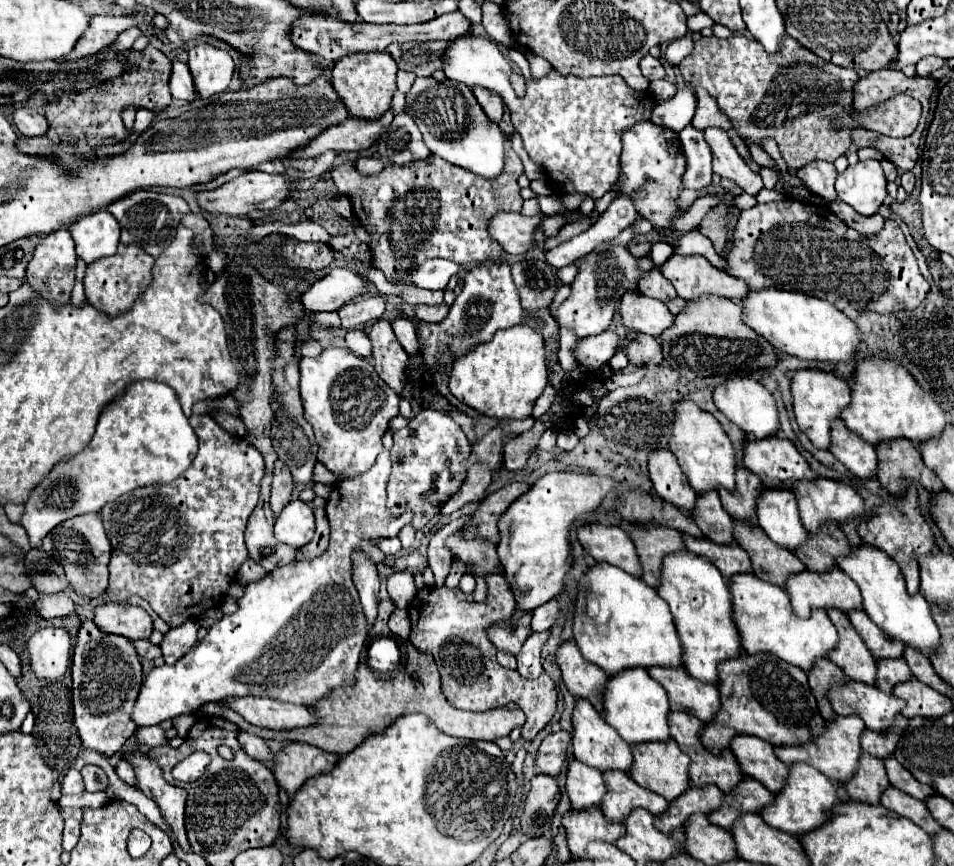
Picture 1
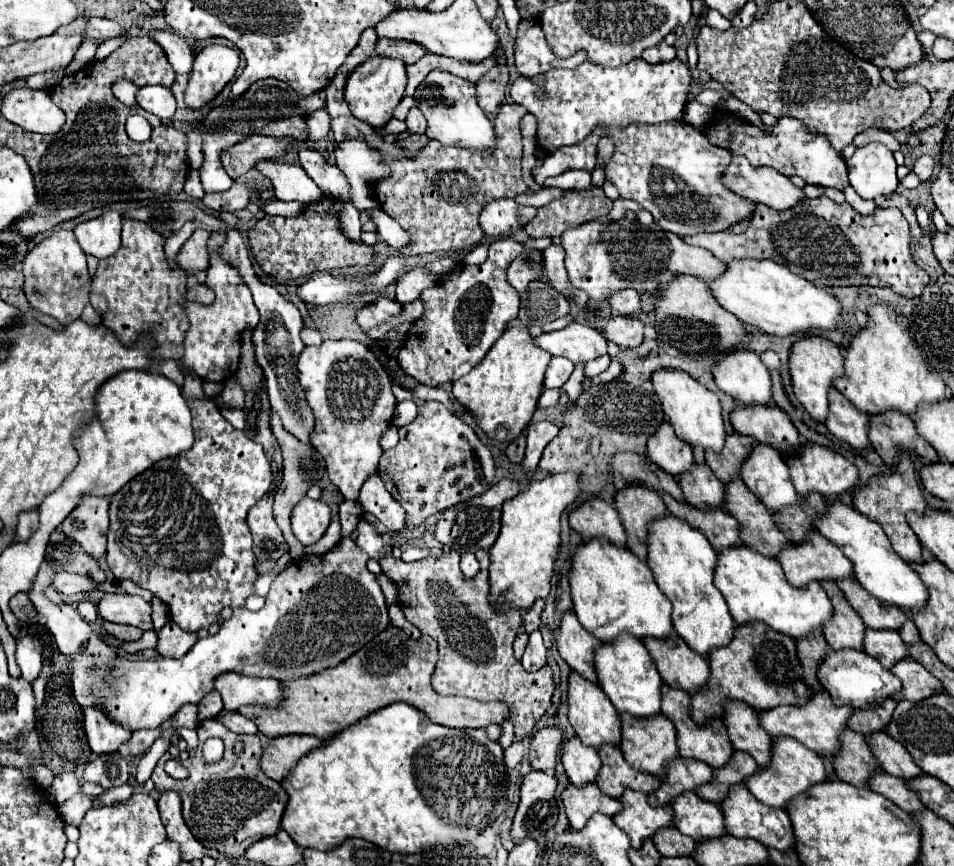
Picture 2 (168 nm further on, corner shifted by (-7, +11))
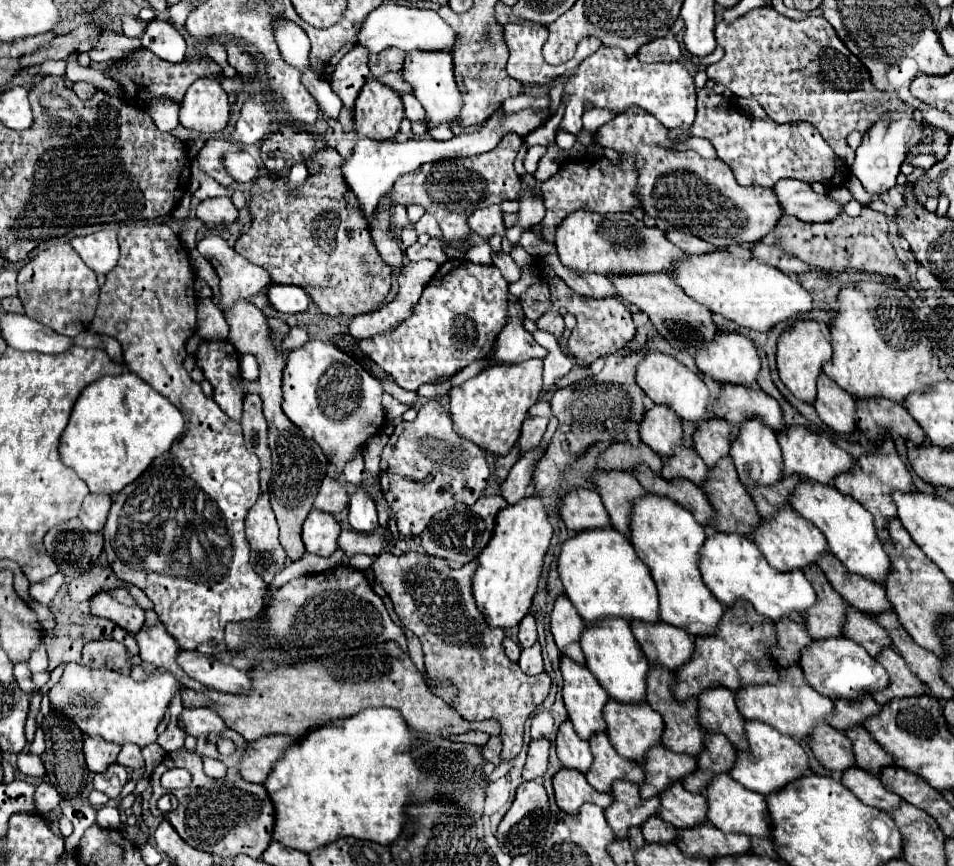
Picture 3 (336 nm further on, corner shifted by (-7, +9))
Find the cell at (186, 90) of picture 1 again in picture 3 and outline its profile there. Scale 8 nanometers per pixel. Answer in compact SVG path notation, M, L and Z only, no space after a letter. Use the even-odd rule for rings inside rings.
M153 19L147 25L141 43L143 49L153 51L157 57L169 63L181 63L181 59L185 59L185 39L169 21Z

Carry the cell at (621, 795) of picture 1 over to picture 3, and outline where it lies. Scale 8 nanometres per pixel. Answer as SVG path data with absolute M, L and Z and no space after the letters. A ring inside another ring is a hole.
M605 733L593 735L589 745L595 761L593 767L585 773L585 777L589 785L593 785L597 791L611 791L611 785L617 779L633 781L639 785L645 781L645 769L639 763L619 757Z

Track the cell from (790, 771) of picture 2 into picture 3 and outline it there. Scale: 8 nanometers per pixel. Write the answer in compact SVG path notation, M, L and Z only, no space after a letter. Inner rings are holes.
M747 723L747 735L751 749L741 751L741 759L737 759L737 767L733 767L731 775L745 789L767 797L809 773L809 757L797 741L785 739L785 735L777 735L777 731L773 731L773 727L765 727L765 723Z

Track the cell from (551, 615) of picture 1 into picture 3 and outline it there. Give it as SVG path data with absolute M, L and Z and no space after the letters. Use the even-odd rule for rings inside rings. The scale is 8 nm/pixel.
M529 613L523 617L519 623L519 643L521 647L531 647L537 641L537 627L535 627L535 617Z

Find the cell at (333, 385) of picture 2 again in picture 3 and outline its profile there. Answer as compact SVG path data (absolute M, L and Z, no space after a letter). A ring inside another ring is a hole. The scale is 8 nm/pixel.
M307 341L289 353L283 369L283 413L313 439L341 473L355 453L383 431L381 381L369 375L361 363L325 341Z

